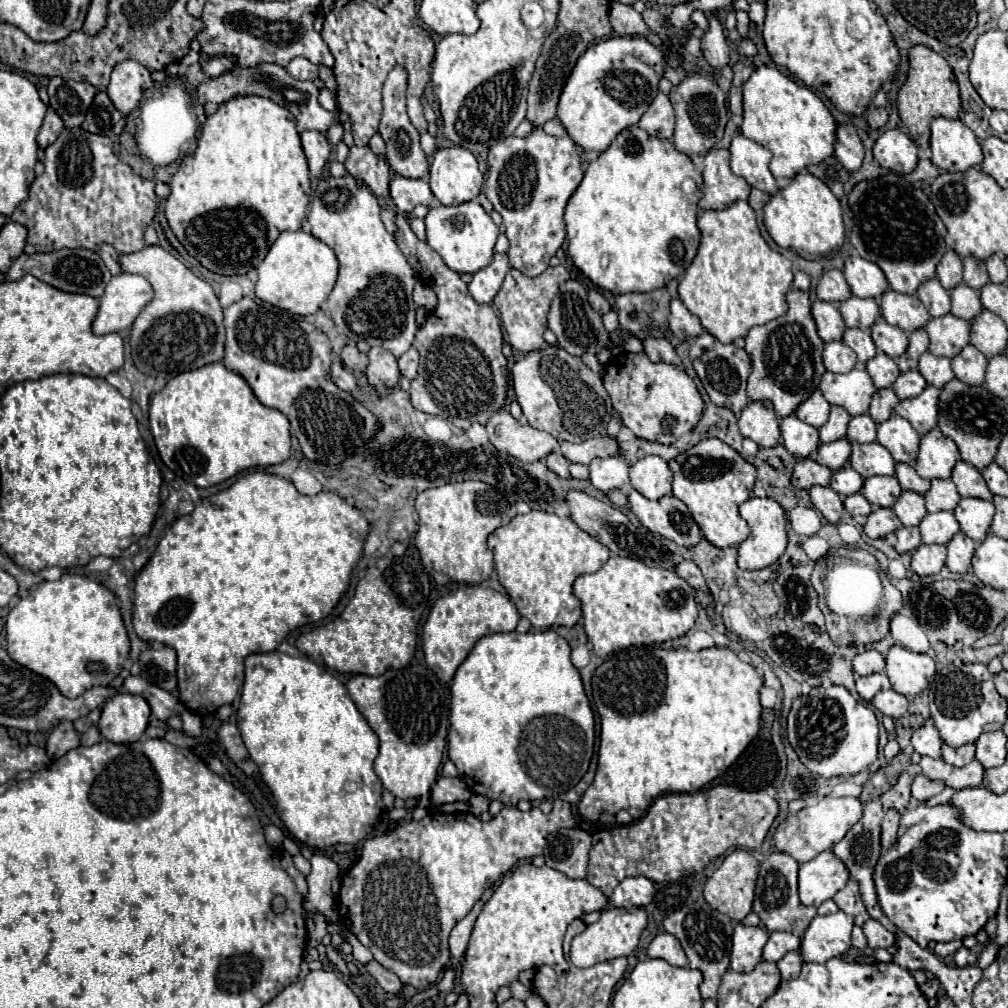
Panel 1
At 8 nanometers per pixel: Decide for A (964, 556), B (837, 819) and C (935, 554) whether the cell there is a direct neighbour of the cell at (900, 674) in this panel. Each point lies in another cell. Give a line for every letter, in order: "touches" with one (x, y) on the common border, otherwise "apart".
A: apart
B: apart
C: apart

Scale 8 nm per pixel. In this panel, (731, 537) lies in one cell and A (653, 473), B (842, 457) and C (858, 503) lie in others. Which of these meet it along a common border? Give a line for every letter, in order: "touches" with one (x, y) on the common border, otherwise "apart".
A: touches (672, 477)
B: apart
C: apart

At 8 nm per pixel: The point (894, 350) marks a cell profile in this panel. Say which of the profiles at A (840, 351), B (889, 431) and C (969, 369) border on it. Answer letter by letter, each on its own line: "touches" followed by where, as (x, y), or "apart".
A: apart
B: apart
C: apart

